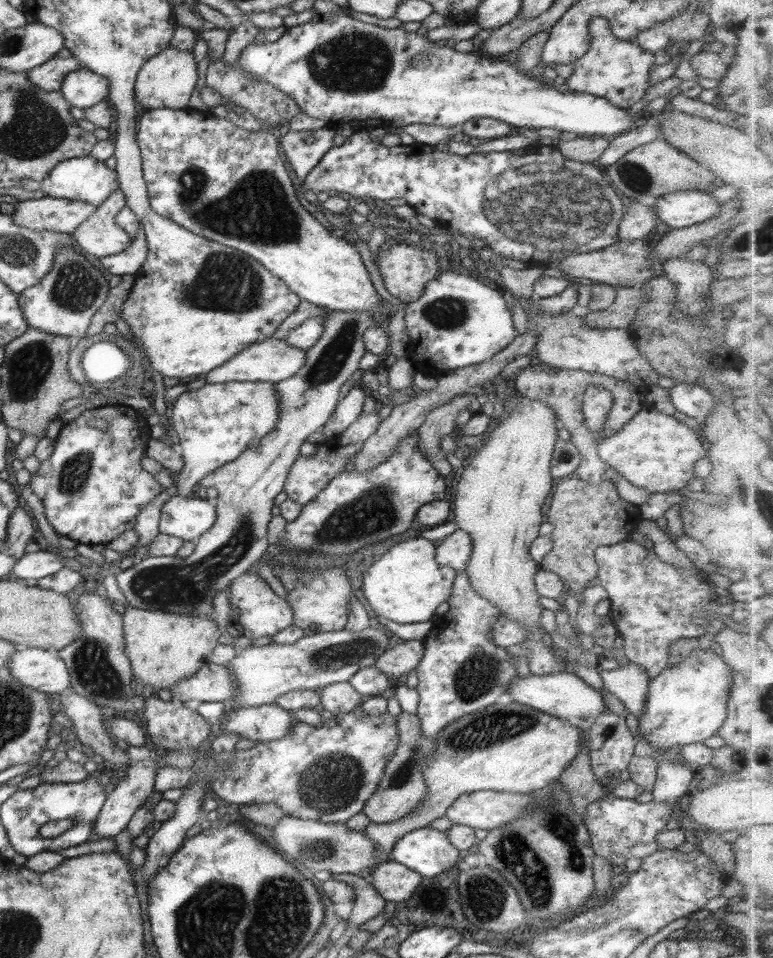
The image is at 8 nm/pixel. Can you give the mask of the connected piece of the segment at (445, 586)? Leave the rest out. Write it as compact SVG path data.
M414 537L392 546L378 562L374 562L362 578L362 590L372 610L400 624L431 620L436 609L449 600L457 571L436 563L436 547L432 541Z

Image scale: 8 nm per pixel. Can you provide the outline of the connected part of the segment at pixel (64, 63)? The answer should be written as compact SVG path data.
M62 48L56 56L52 56L52 60L28 71L28 79L42 91L60 91L64 78L80 69L78 60L66 48Z

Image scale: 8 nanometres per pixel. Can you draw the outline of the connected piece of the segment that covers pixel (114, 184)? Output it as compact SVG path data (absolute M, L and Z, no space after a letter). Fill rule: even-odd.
M91 154L85 157L63 160L56 164L56 168L44 178L44 181L24 179L20 186L28 191L42 191L44 197L74 199L96 207L106 202L107 198L119 188L117 173L108 168L105 161L98 160Z

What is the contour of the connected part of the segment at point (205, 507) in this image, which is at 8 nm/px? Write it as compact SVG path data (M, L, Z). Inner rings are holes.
M171 496L162 507L159 533L195 542L209 532L216 522L213 500L204 496L194 498Z

